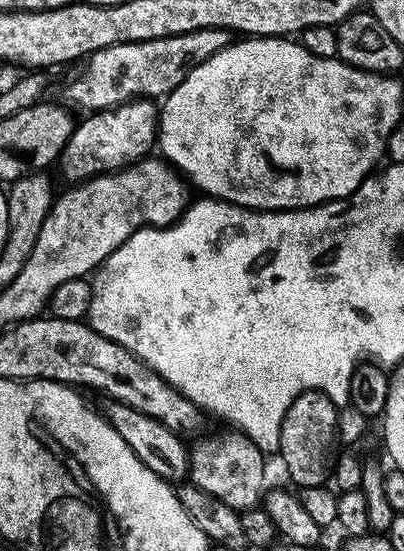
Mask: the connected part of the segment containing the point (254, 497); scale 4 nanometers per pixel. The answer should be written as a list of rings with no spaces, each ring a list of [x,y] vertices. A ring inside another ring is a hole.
[[[227,429],[228,431],[224,431],[221,435],[212,435],[209,439],[201,438],[199,441],[201,443],[191,444],[190,447],[190,479],[191,482],[196,484],[198,489],[202,489],[206,493],[210,493],[210,497],[218,497],[218,501],[222,501],[226,505],[233,507],[237,513],[245,513],[244,511],[248,511],[252,506],[259,504],[261,502],[262,496],[265,494],[266,486],[264,487],[264,459],[266,459],[265,452],[260,450],[260,446],[256,444],[251,437],[244,434],[243,431],[239,429]]]

